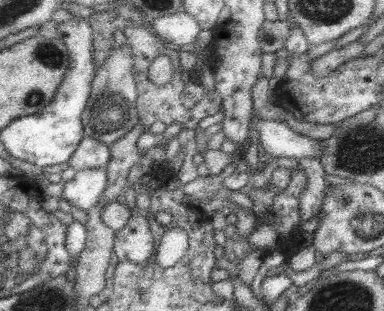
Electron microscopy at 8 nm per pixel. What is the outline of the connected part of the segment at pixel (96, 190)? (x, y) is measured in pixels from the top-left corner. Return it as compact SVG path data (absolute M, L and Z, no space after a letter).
M104 168L82 170L75 177L64 182L61 198L71 206L88 211L103 198L107 185L107 171Z

